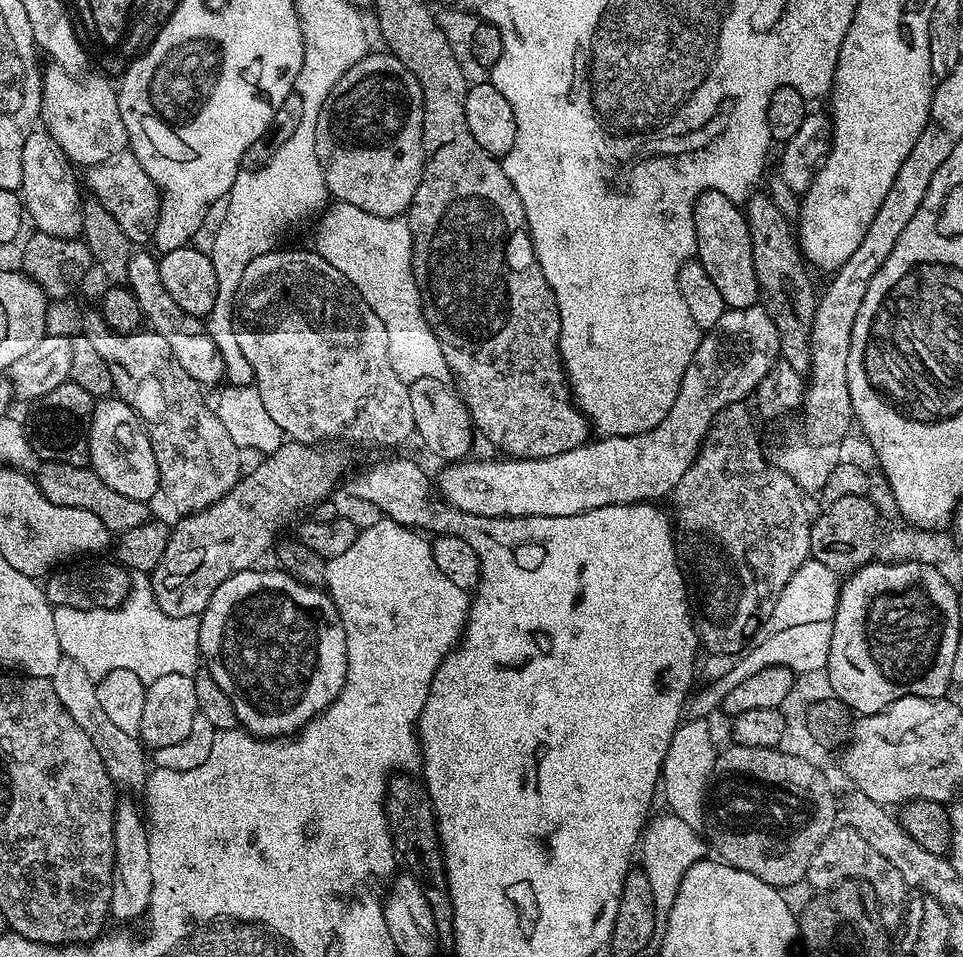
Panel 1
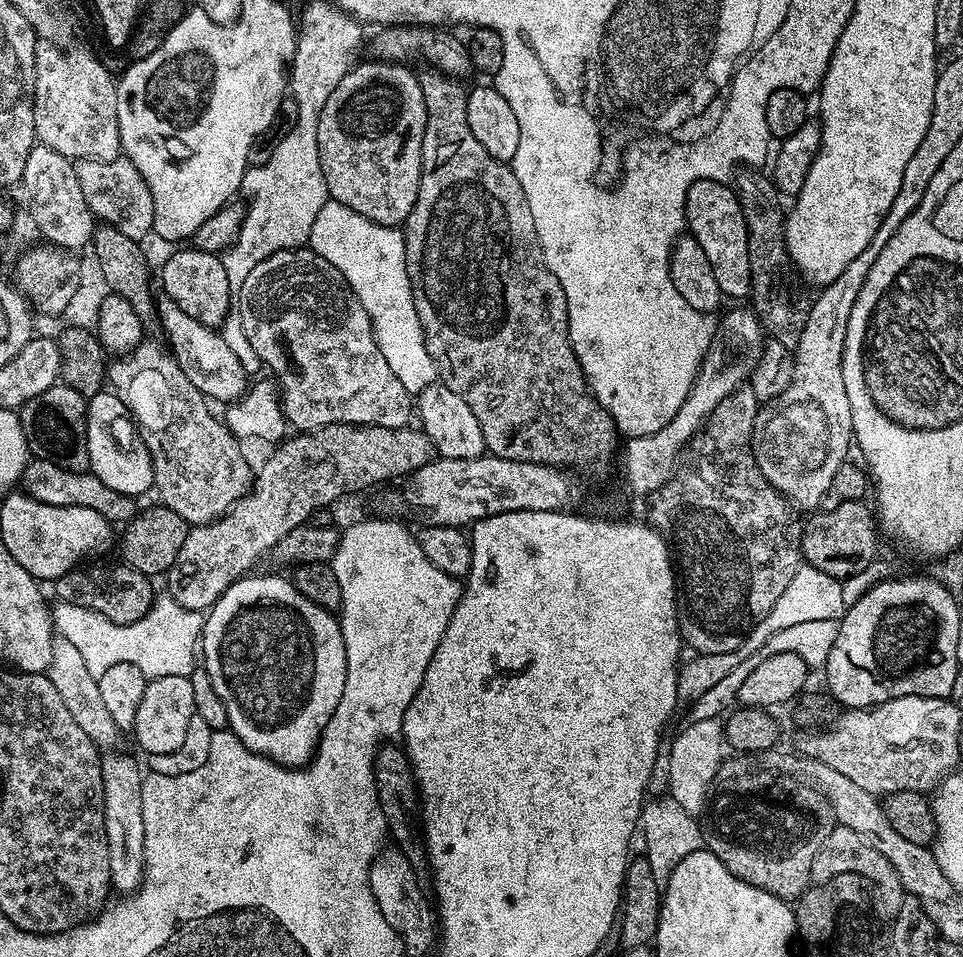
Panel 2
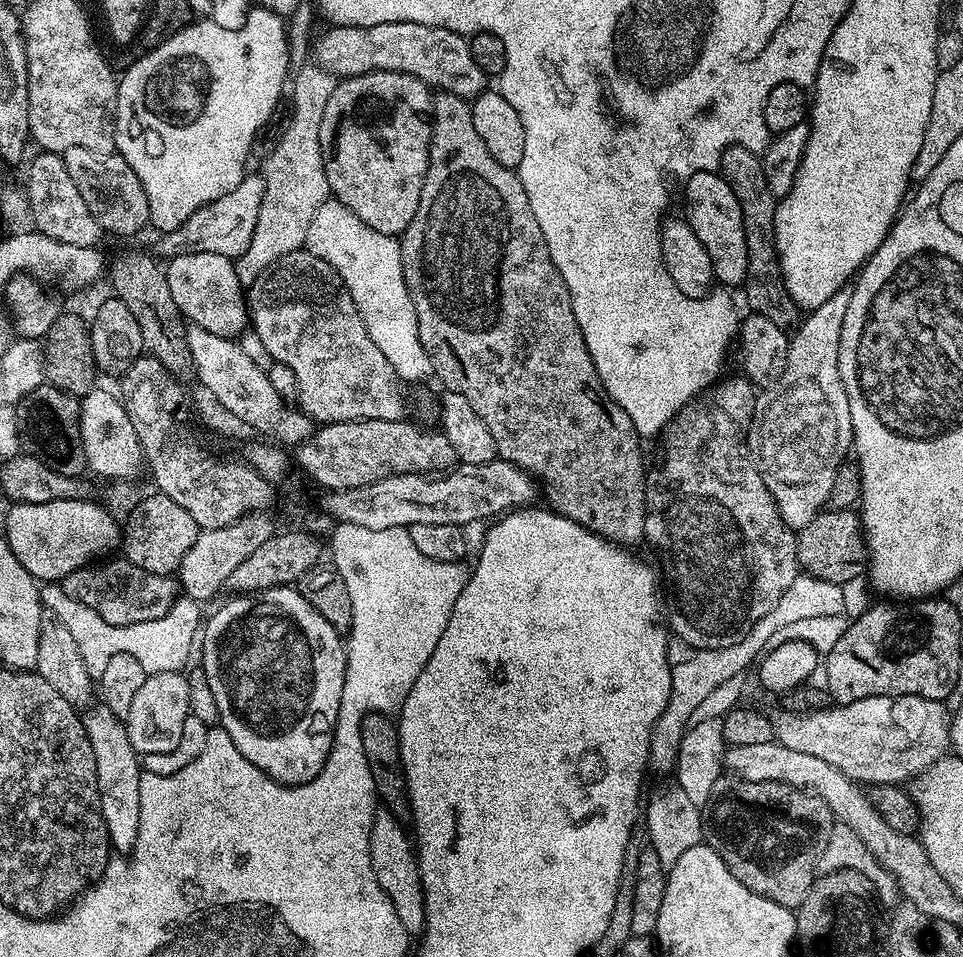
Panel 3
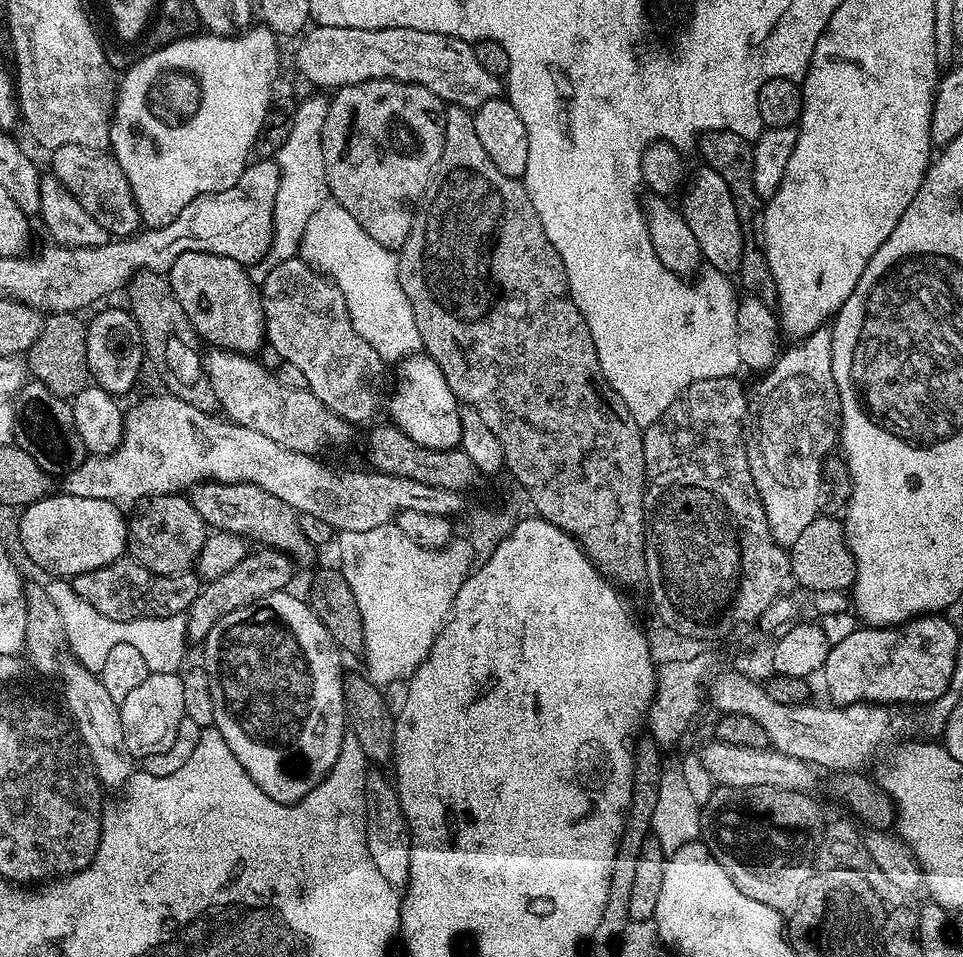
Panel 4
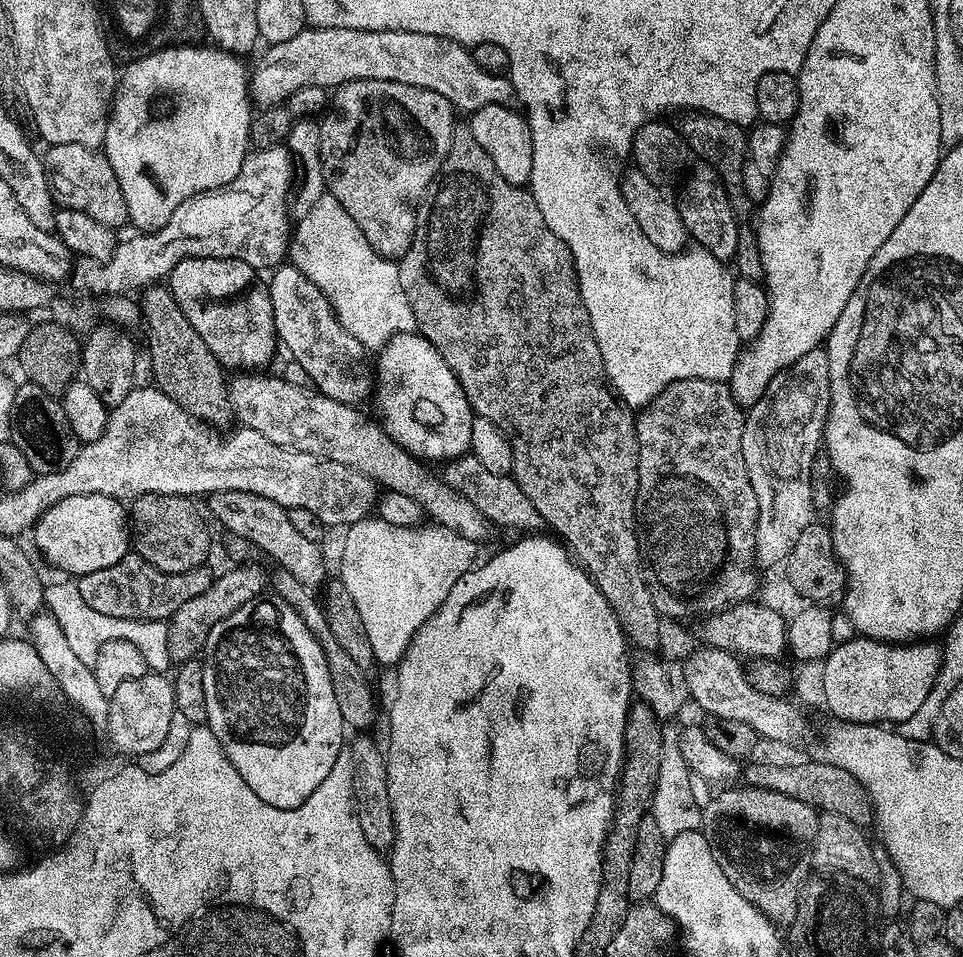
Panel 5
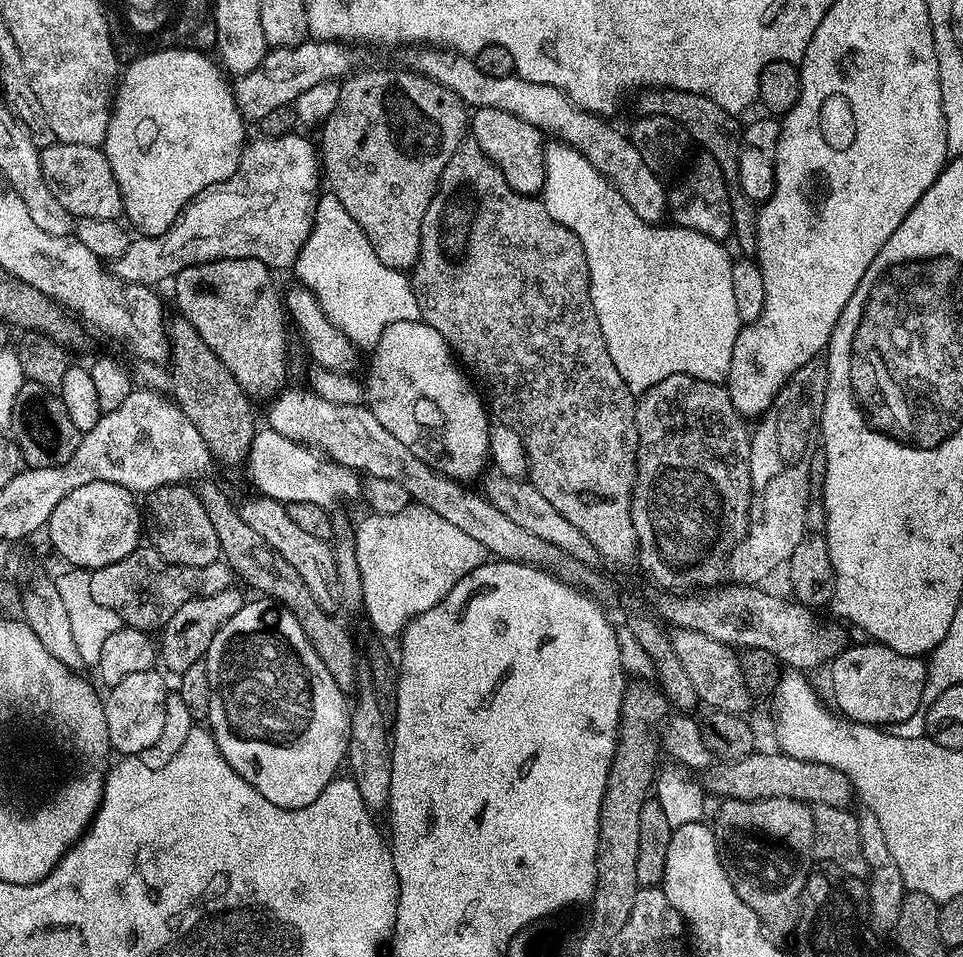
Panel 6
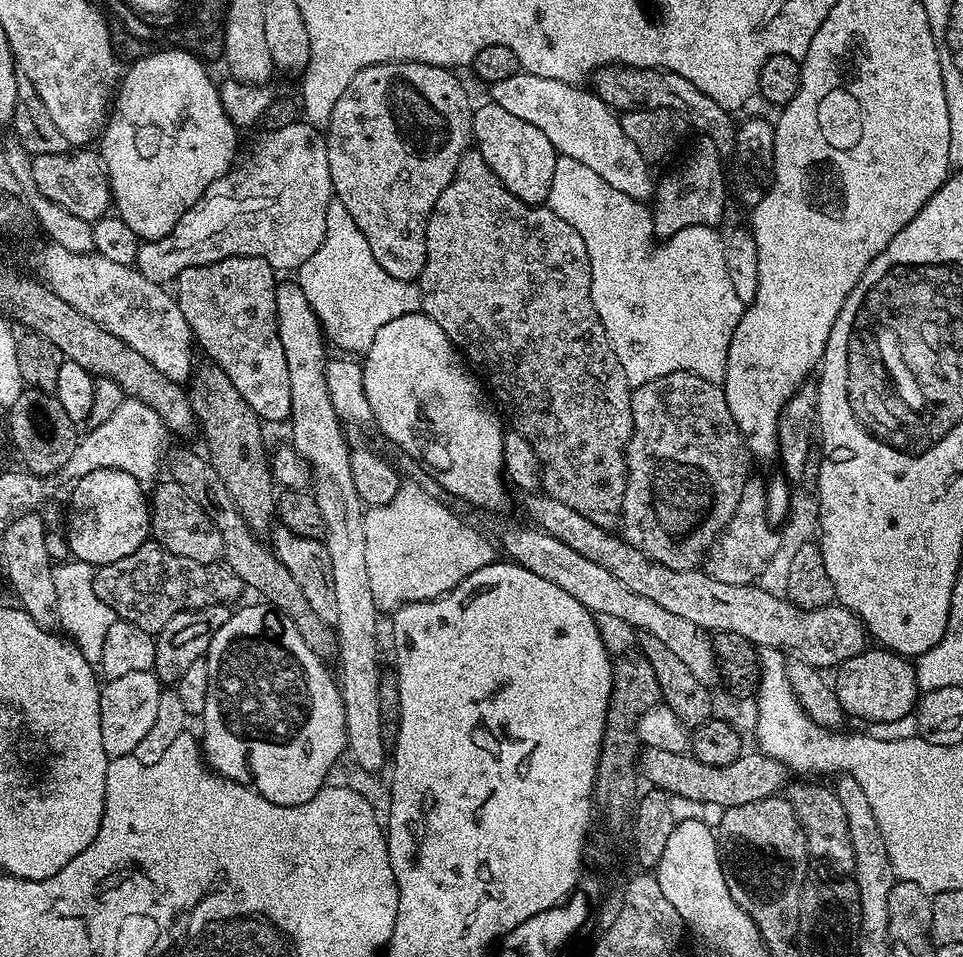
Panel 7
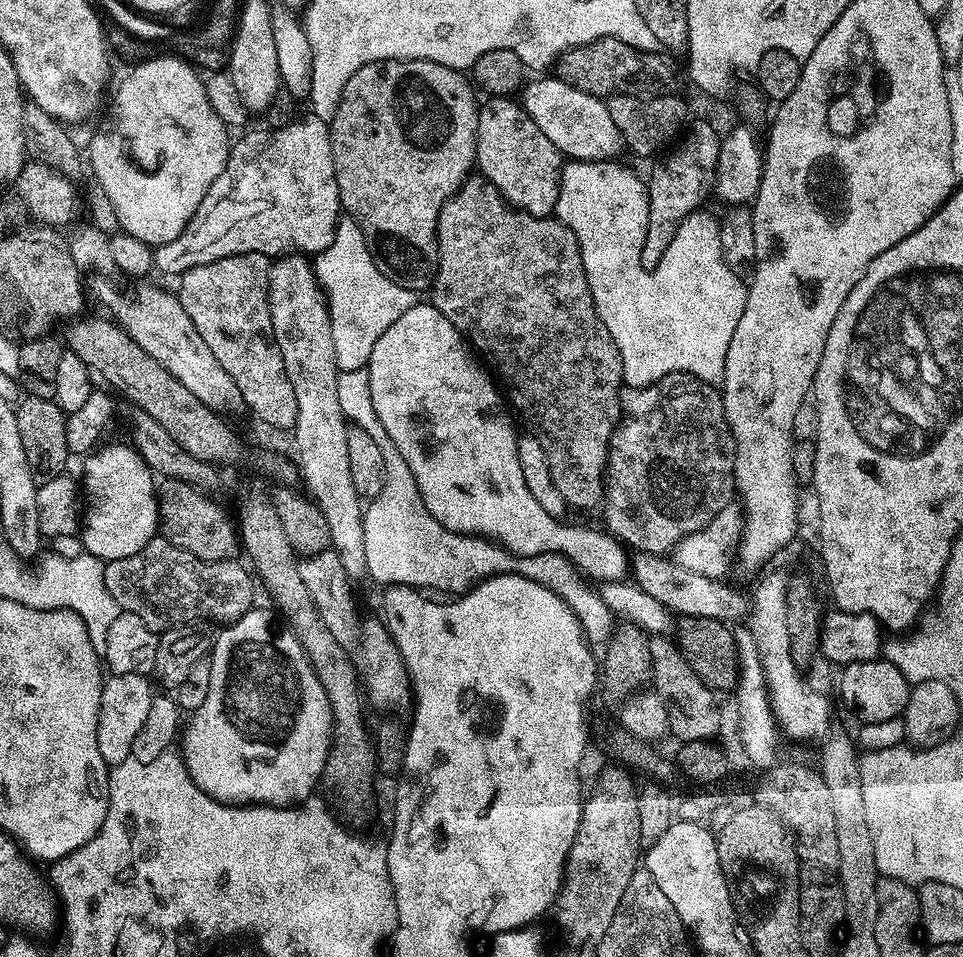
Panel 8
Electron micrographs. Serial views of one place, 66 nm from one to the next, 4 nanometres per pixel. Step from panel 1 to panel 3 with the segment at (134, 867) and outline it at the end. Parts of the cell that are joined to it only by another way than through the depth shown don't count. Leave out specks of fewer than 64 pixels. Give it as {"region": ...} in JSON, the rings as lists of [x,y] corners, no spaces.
{"region":[[[96,707],[85,711],[82,719],[86,734],[90,738],[90,746],[94,746],[94,766],[98,770],[98,794],[102,802],[103,821],[106,822],[111,847],[115,851],[116,849],[120,851],[117,853],[128,854],[137,842],[138,823],[141,817],[142,760],[130,742],[127,723],[109,708]]]}

